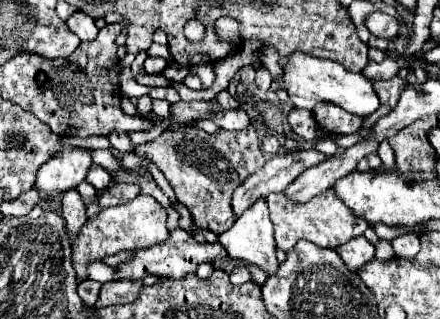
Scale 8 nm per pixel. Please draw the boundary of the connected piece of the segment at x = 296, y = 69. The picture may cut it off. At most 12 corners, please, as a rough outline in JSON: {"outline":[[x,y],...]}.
{"outline":[[287,55],[271,91],[295,107],[337,103],[367,117],[379,109],[373,85],[337,61]]}

